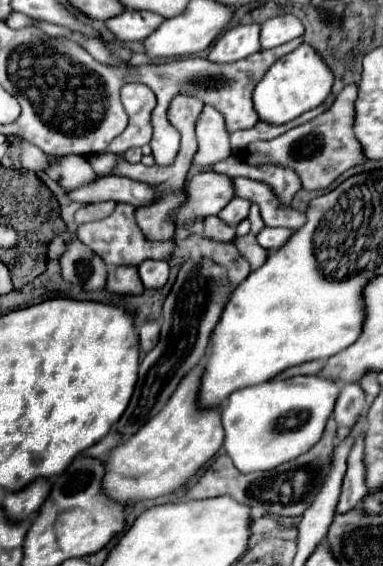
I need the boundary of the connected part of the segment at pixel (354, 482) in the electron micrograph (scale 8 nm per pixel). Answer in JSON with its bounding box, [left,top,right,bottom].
[337,435,367,513]

